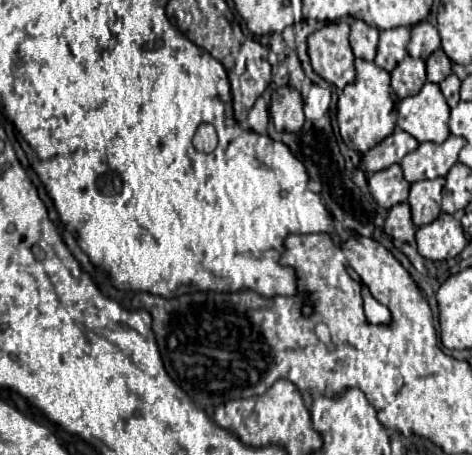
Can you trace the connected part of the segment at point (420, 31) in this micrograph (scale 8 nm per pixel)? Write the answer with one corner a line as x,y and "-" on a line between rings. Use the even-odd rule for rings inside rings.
421,21
421,23
411,27
411,41
407,45
407,51
409,51
411,57
417,57
417,59
425,61
439,45
441,45
439,43
439,33
431,23

